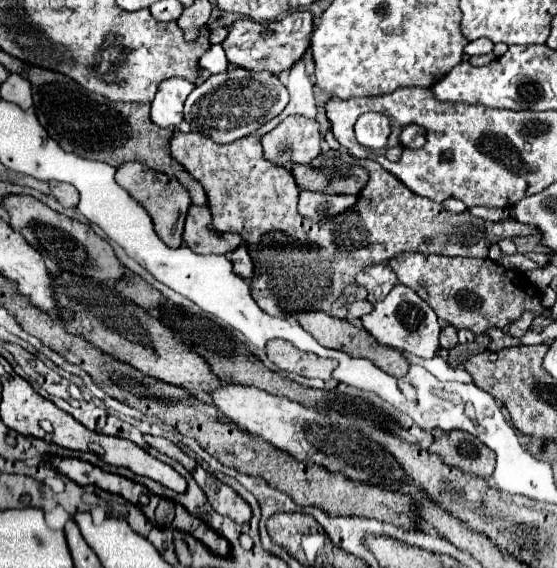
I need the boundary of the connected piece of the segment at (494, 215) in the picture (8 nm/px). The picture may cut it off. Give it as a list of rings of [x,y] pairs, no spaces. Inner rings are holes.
[[[471,208],[471,214],[491,222],[503,222],[509,218],[509,210],[497,210],[497,208]]]

